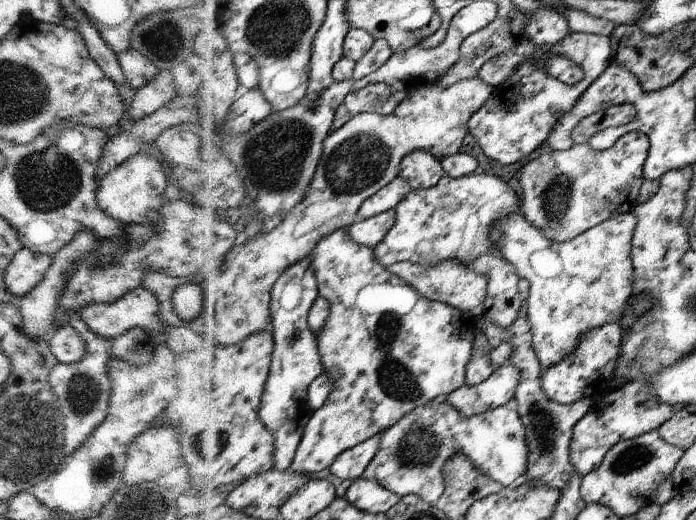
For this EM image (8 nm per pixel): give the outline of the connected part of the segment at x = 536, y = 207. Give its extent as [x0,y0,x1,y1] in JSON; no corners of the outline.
[517,131,650,242]

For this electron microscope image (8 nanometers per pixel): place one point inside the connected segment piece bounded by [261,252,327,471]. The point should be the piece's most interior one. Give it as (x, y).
(287, 410)

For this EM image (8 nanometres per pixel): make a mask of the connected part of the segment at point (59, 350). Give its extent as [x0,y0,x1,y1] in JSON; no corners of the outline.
[49,324,85,363]

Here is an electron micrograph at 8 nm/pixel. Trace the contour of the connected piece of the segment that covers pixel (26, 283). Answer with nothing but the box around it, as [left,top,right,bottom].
[4,248,54,298]

